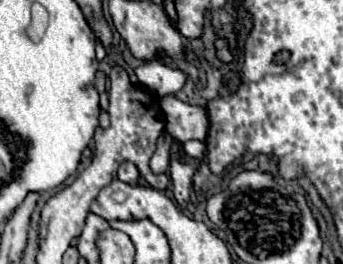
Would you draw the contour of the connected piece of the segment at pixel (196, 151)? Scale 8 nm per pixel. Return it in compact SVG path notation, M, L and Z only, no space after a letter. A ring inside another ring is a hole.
M185 141L183 143L183 149L189 157L195 157L195 159L203 159L205 157L205 143L203 141Z

